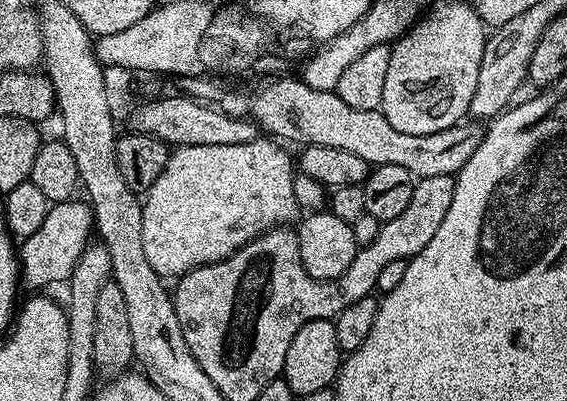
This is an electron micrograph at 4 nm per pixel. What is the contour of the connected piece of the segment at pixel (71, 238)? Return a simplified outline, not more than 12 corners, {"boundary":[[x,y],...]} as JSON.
{"boundary":[[52,203],[17,252],[21,280],[71,279],[93,230],[91,205]]}

